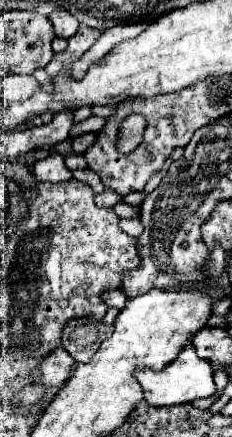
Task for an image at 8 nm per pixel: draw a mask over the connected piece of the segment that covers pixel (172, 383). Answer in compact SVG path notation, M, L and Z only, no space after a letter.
M184 347L170 365L162 371L150 371L148 367L140 367L134 371L134 377L138 377L138 383L144 389L144 399L154 407L174 407L184 405L200 397L210 397L216 393L216 385L212 381L212 367L206 363L206 359L198 359L194 347Z

